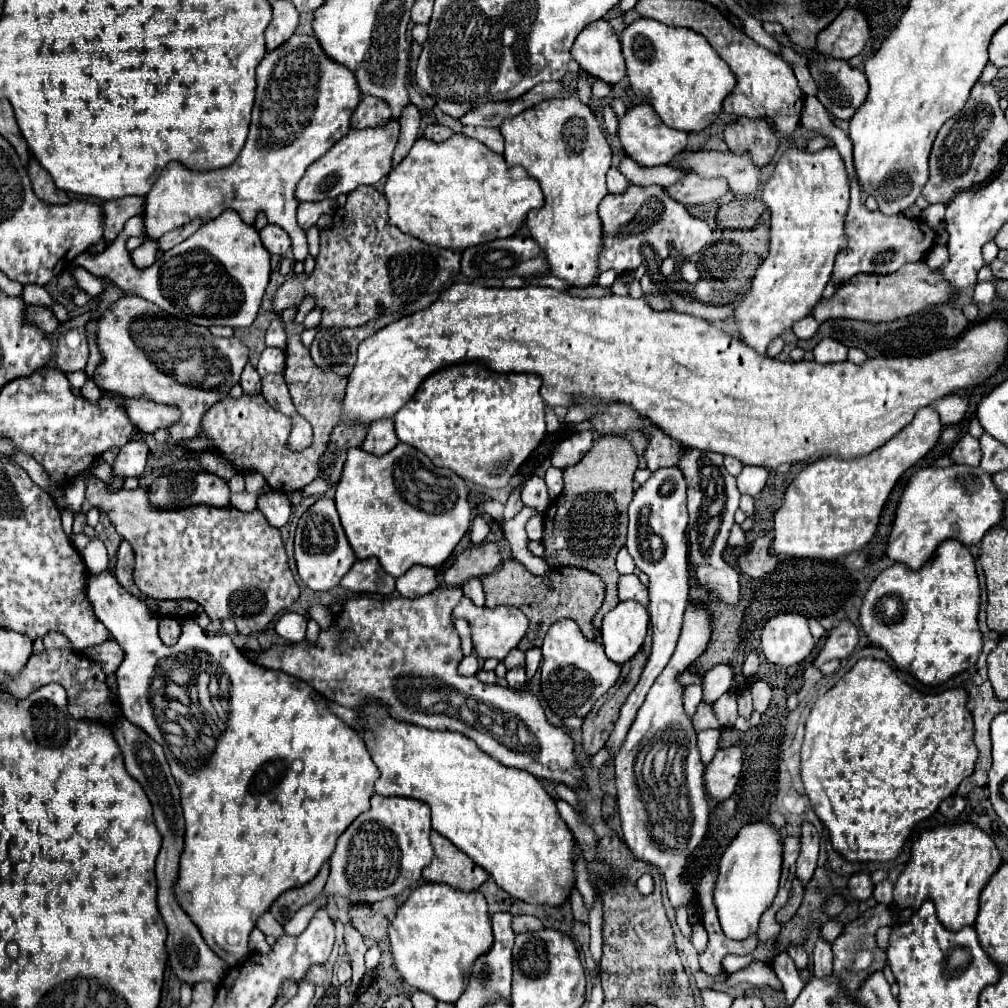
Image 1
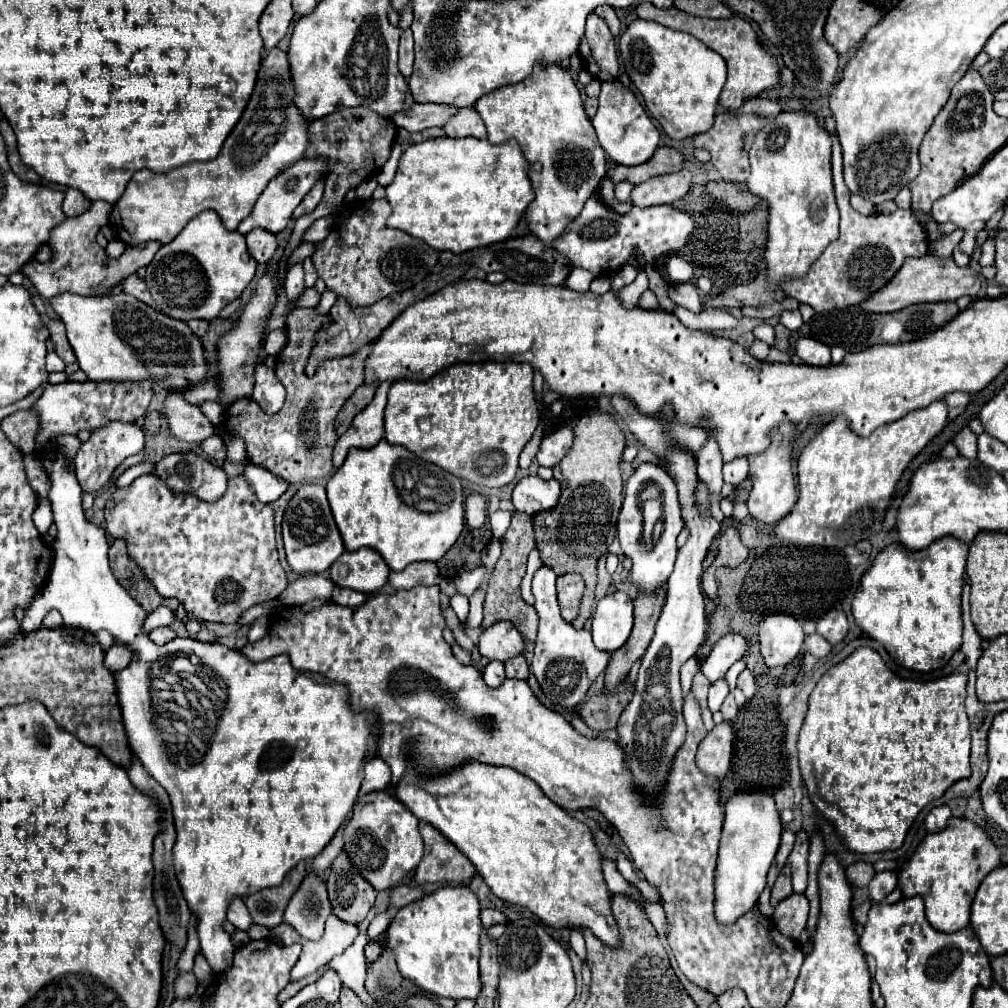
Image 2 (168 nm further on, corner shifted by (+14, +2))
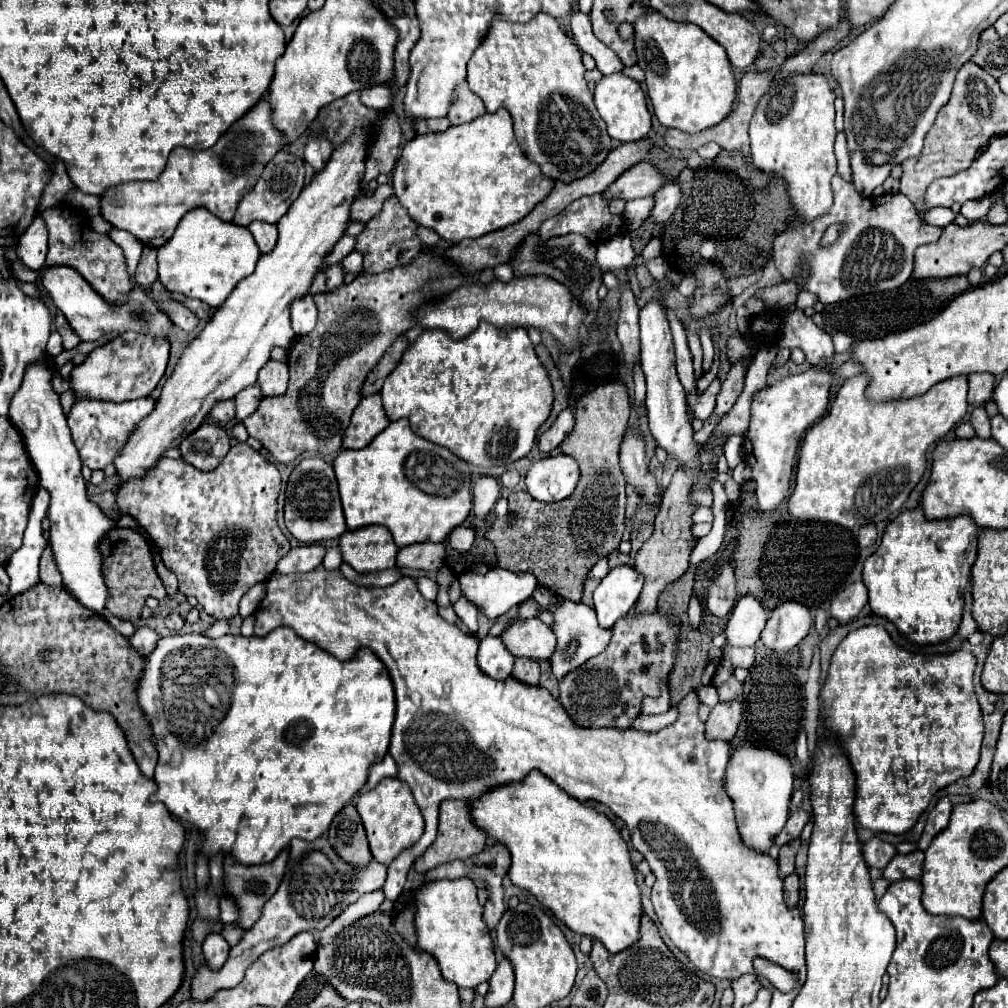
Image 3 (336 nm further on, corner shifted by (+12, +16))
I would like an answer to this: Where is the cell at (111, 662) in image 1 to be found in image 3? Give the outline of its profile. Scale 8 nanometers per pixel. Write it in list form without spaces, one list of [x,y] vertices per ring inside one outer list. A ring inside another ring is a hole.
[[[143,626],[143,628],[137,628],[133,636],[129,636],[129,646],[135,652],[139,652],[139,654],[145,656],[147,652],[151,652],[151,648],[155,648],[157,640],[159,640],[159,634],[153,632],[151,628],[145,628]]]

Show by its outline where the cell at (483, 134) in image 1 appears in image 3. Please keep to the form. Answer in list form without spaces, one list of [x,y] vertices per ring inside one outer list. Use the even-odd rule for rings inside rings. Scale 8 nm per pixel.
[[[461,84],[459,86],[459,92],[457,92],[457,98],[449,110],[449,120],[453,126],[459,126],[463,122],[471,122],[473,118],[479,118],[483,116],[487,110],[485,110],[485,104],[479,96],[475,96],[467,84]]]

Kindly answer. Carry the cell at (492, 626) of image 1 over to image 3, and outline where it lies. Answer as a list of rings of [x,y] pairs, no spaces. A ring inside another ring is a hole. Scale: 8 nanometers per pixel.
[[[537,618],[511,620],[501,640],[513,656],[529,656],[533,660],[547,660],[555,650],[555,634]]]

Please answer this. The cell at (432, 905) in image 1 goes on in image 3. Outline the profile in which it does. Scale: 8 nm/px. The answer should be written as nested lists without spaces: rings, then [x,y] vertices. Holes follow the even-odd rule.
[[[467,878],[429,882],[415,892],[417,948],[431,954],[443,978],[455,982],[459,988],[477,988],[481,982],[487,982],[497,968],[493,940],[485,930],[481,914],[483,908],[477,902],[477,888]]]

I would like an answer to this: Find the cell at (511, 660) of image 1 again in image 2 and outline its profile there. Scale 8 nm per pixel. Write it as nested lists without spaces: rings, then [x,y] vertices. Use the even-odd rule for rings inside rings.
[[[523,656],[511,658],[505,662],[505,670],[507,670],[507,678],[519,678],[519,680],[527,680],[529,676],[529,664]]]

